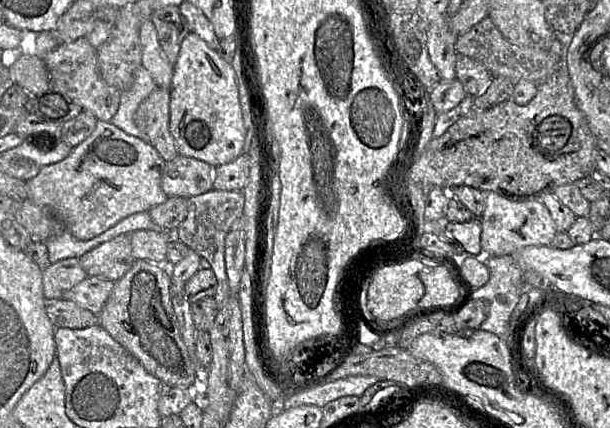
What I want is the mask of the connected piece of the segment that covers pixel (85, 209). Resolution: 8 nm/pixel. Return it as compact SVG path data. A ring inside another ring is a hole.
M97 121L92 134L74 147L62 161L41 167L39 173L27 181L29 199L55 216L74 237L91 240L126 217L148 212L169 198L161 187L166 161L148 142L127 134L111 122Z

